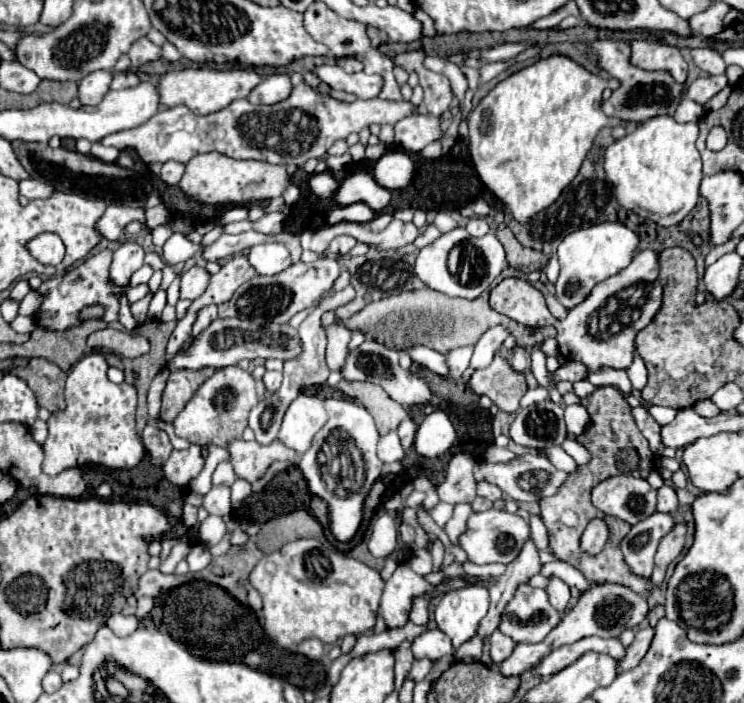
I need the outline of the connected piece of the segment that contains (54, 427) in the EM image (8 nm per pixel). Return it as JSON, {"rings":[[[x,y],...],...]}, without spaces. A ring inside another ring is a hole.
{"rings":[[[93,352],[85,355],[79,363],[75,363],[67,375],[67,383],[65,383],[65,409],[57,411],[49,417],[47,427],[49,427],[49,435],[47,441],[43,443],[43,451],[45,451],[45,473],[48,475],[56,475],[63,470],[71,467],[82,468],[83,465],[105,465],[111,469],[131,469],[135,467],[143,455],[145,449],[139,443],[137,431],[135,431],[135,409],[137,409],[137,389],[133,383],[111,383],[105,377],[105,363],[100,363],[102,353]]]}

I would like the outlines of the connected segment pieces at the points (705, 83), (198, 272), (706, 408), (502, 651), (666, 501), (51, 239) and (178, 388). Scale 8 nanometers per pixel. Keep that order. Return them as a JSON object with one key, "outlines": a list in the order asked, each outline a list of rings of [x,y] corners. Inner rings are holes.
{"outlines":[[[[717,75],[717,77],[701,77],[697,81],[693,81],[687,89],[687,97],[693,99],[699,105],[705,105],[713,95],[717,95],[723,87],[727,85],[727,77],[725,75]]],[[[195,265],[181,275],[181,299],[197,299],[209,285],[209,273],[205,267]]],[[[709,399],[699,401],[699,403],[693,407],[693,411],[695,411],[697,415],[701,415],[701,417],[715,417],[715,415],[721,413],[721,409],[719,409],[713,401],[709,401]]],[[[499,629],[491,635],[491,659],[495,665],[499,665],[503,659],[507,659],[515,647],[513,639],[509,639],[507,635],[503,635]]],[[[663,485],[657,493],[659,493],[659,497],[657,497],[657,511],[659,513],[675,513],[677,511],[675,489],[669,487],[669,485]]],[[[53,233],[39,235],[37,239],[29,241],[27,247],[33,253],[33,257],[37,261],[41,261],[41,263],[59,263],[63,259],[63,255],[65,255],[65,245]]],[[[199,369],[199,371],[171,371],[163,403],[161,403],[161,421],[173,423],[177,413],[185,407],[185,403],[195,395],[195,391],[215,373],[215,369]]]]}

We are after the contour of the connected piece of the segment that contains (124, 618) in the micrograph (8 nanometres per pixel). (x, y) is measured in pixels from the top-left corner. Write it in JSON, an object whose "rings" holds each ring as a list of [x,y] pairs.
{"rings":[[[115,613],[107,619],[107,627],[119,635],[119,637],[125,637],[125,635],[131,635],[137,627],[139,627],[139,621],[135,615],[123,615],[123,613]]]}

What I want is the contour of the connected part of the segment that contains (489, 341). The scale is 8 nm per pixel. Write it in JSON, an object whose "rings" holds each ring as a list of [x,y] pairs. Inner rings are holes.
{"rings":[[[493,327],[493,329],[489,329],[489,331],[479,339],[479,343],[475,345],[471,363],[469,363],[467,371],[463,373],[463,381],[465,381],[465,383],[471,379],[471,375],[473,375],[477,369],[485,369],[485,367],[493,361],[495,353],[499,351],[499,347],[501,347],[501,343],[505,341],[507,335],[509,335],[509,333],[507,333],[503,327]]]}

